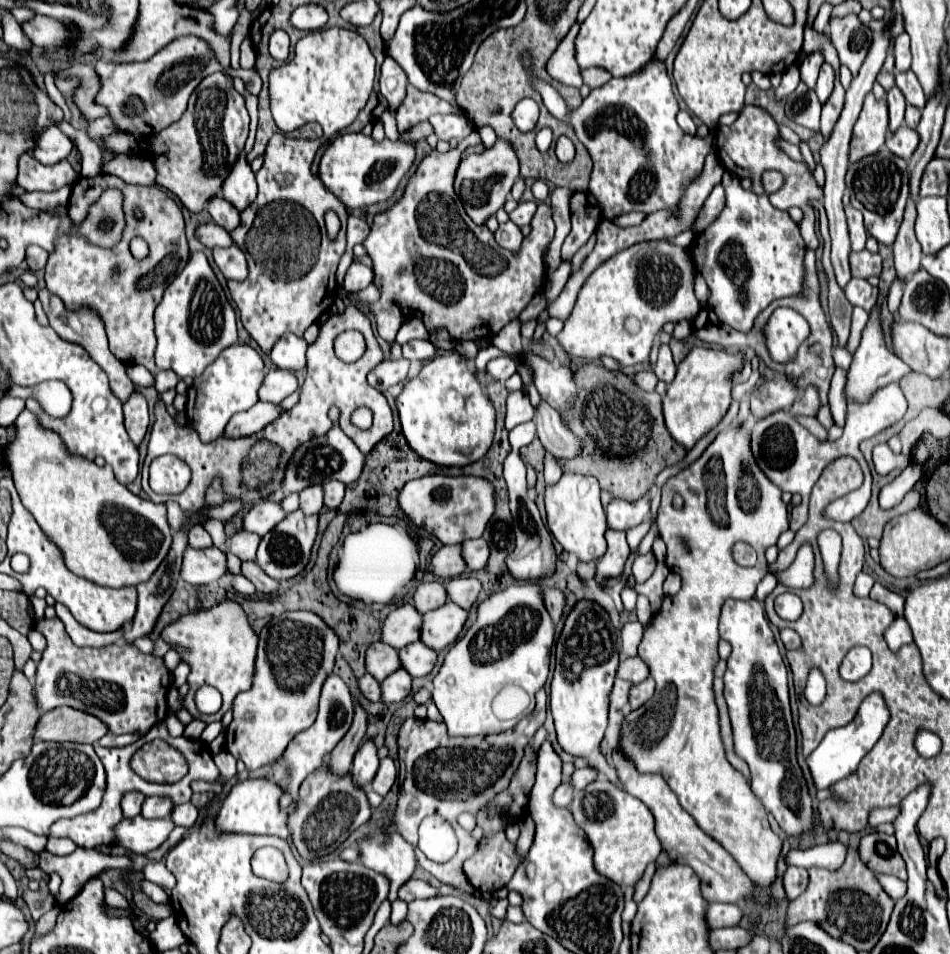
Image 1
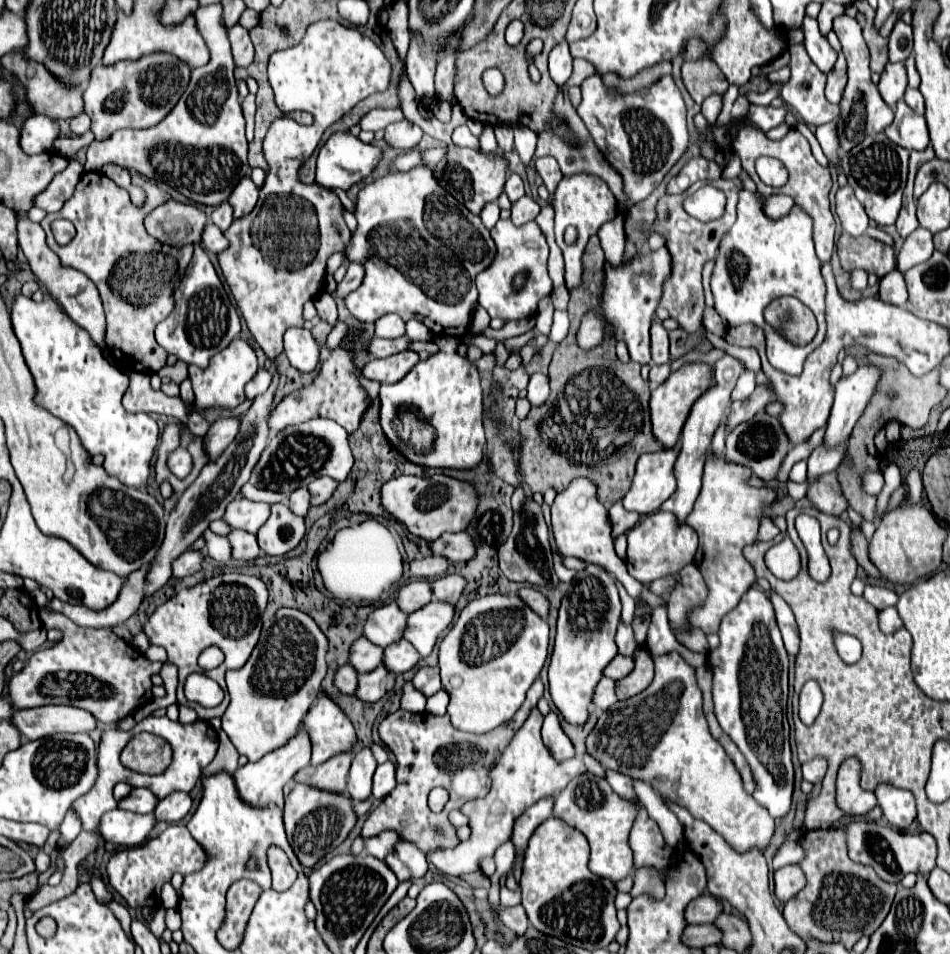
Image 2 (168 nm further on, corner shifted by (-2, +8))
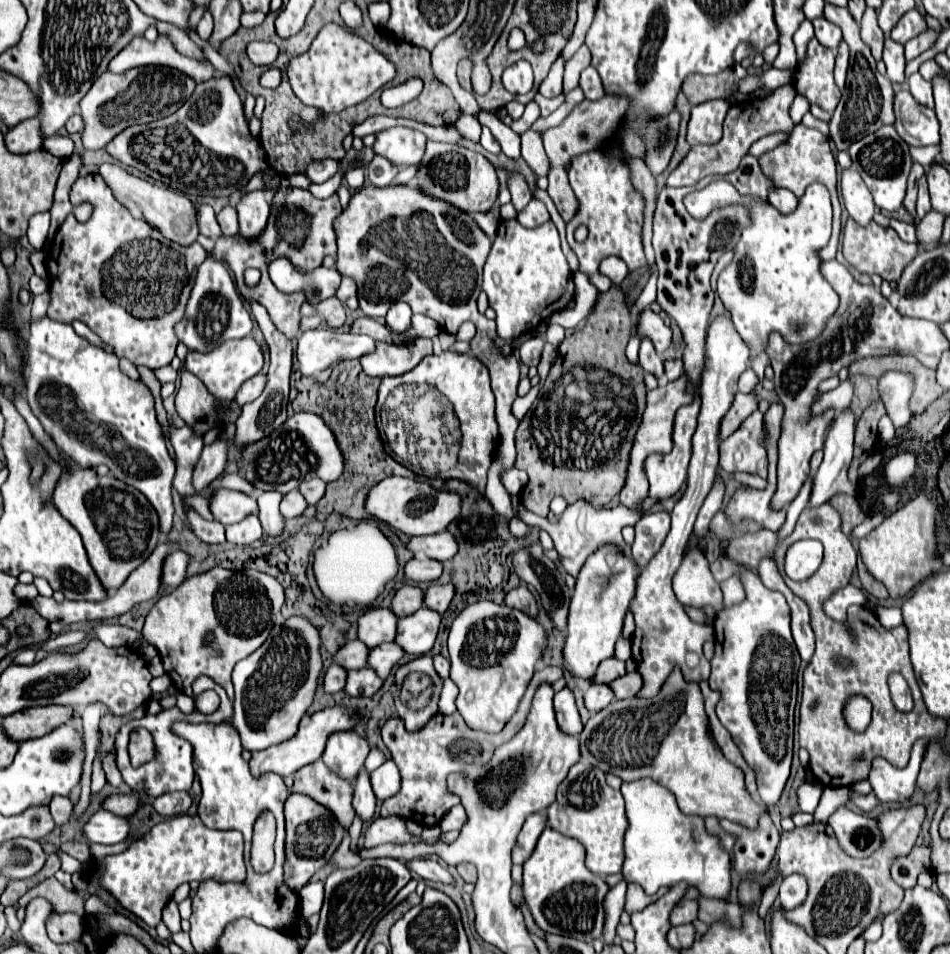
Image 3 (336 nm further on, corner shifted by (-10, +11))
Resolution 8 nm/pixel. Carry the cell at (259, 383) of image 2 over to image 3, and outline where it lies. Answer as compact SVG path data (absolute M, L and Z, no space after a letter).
M256 374L254 378L246 380L246 382L240 386L240 390L238 390L236 398L234 398L236 404L238 404L238 406L244 406L244 404L256 400L256 398L262 394L264 386L266 386L266 376L264 376L264 374Z

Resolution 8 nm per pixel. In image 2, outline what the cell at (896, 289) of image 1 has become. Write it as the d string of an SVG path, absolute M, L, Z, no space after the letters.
M918 227L914 231L914 235L910 235L904 241L904 245L902 245L902 249L900 249L898 257L896 257L898 271L900 273L906 273L910 267L914 267L918 263L924 263L932 255L932 251L934 251L932 233L928 233L926 229Z

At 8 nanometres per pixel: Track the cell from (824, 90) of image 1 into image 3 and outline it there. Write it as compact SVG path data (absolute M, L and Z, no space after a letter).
M814 18L812 20L814 24L814 32L816 32L816 38L824 44L824 46L830 46L832 50L838 48L838 42L842 40L842 32L836 24L824 20L824 18Z

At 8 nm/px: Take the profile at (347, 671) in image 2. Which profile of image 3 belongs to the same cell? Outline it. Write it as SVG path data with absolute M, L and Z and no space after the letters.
M332 664L332 666L324 672L324 682L322 682L322 686L324 686L324 690L326 690L328 694L340 692L342 686L344 686L344 682L346 682L346 670L342 670L340 666L334 666L334 664Z

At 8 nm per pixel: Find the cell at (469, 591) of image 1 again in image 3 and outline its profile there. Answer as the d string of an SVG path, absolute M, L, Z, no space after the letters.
M432 584L424 592L424 606L434 610L434 612L438 612L438 614L444 614L448 604L450 604L450 600L452 600L452 596L454 596L452 584L444 584L444 586Z

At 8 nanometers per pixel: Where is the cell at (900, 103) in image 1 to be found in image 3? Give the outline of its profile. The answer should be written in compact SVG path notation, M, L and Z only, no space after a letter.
M890 36L884 38L884 62L886 62L886 70L888 70L888 78L892 84L904 84L904 66L906 66L906 58L904 58L904 46L894 42Z

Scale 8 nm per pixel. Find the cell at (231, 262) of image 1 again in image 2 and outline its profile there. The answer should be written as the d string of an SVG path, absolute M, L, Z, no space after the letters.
M212 223L206 225L204 235L202 235L202 243L204 243L204 247L206 247L208 251L212 251L214 255L218 255L218 253L222 253L224 249L230 247L230 241L224 237L224 233L222 233L216 225L212 225Z

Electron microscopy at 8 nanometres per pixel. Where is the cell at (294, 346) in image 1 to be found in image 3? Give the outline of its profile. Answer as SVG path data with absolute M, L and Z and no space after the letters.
M308 330L298 338L298 364L304 376L316 376L318 372L348 360L360 358L362 354L374 350L374 338L352 336L340 330Z

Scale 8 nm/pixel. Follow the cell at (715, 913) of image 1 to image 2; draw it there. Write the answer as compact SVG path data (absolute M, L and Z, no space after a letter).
M700 895L686 907L686 921L688 923L714 923L724 911L722 903L712 895Z

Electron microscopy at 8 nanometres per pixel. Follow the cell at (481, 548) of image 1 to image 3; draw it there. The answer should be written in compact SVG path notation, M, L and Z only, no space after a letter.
M438 532L438 534L428 534L428 536L414 536L408 540L406 548L414 554L424 554L432 560L446 562L456 554L456 542L450 532Z

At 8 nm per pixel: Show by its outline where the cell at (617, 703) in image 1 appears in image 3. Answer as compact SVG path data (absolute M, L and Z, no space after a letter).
M592 684L584 692L584 706L590 712L598 712L598 710L606 708L612 700L614 700L614 694L612 694L612 690L606 684Z

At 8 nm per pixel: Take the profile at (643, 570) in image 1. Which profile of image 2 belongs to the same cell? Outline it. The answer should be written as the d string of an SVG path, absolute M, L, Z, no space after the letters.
M664 511L650 513L628 533L628 559L626 559L628 573L640 583L648 585L650 581L672 575L678 569L682 569L682 565L692 563L696 549L698 549L698 535L692 527L676 521L676 515L672 513Z

